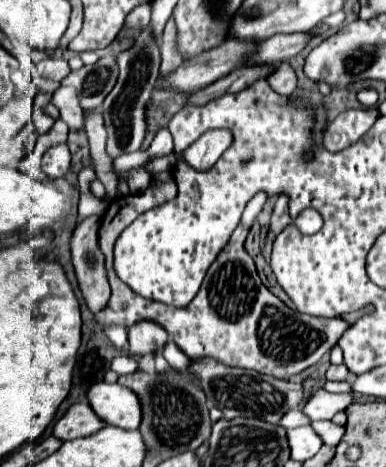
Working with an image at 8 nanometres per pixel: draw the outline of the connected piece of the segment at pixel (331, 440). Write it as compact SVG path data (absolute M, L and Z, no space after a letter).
M328 421L328 423L312 423L312 429L322 439L324 445L338 445L340 437L344 435L344 427L334 425L332 421Z

